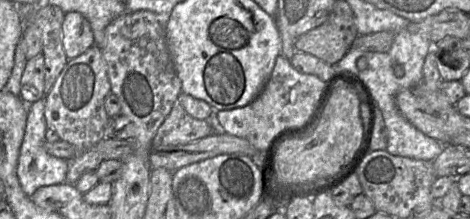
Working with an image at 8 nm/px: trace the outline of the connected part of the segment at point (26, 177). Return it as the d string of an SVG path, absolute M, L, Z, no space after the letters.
M46 96L37 102L27 105L27 120L23 141L20 147L17 176L23 191L31 197L37 189L44 186L57 185L66 182L69 161L48 154L44 144L47 130L44 115Z

